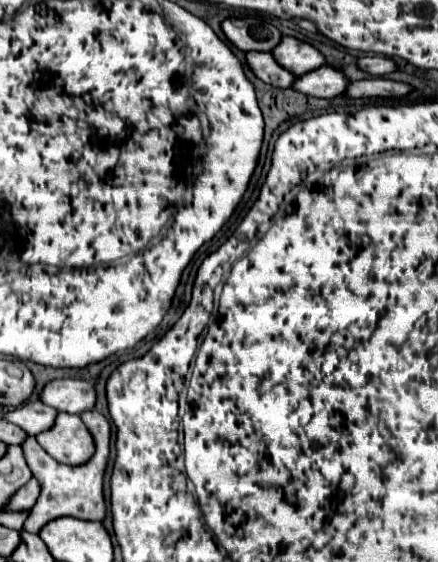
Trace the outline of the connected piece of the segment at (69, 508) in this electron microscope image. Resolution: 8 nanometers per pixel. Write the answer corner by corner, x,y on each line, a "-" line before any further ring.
86,410
80,414
80,418
90,432
96,432
94,434
96,436
96,452
90,458
90,462
86,462
82,466
66,466
66,464
56,462
52,456
48,456
42,450
42,446
36,442
34,436
28,436
20,444
30,472
40,484
40,496
38,496
36,504
30,508
28,518
24,522
24,530
28,530
32,534
38,534
38,530
40,530
40,526
44,526
44,522
58,518
58,516
76,516
76,518
84,518
84,520
102,520
104,518
106,506
104,506
104,496
102,496
102,474
104,474
104,468
108,462
110,424
96,410

